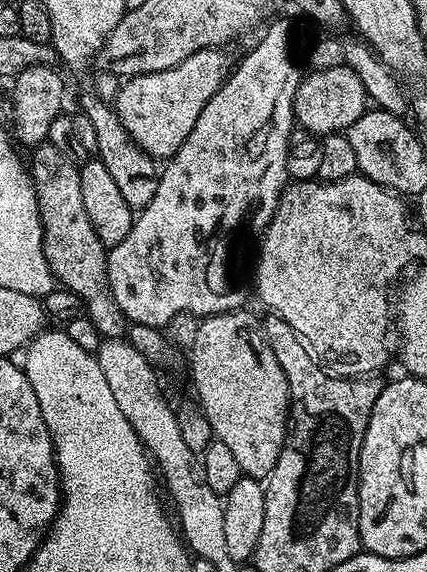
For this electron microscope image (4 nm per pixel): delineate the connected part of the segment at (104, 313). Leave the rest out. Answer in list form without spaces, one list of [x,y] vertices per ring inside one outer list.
[[[49,144],[34,147],[30,154],[29,173],[31,183],[35,186],[35,195],[39,205],[39,219],[43,225],[43,251],[45,252],[48,271],[62,289],[71,291],[76,298],[81,300],[85,307],[85,316],[92,322],[93,327],[97,328],[97,332],[102,339],[126,339],[129,323],[125,312],[121,312],[121,308],[117,308],[117,300],[113,300],[113,292],[109,288],[109,280],[107,279],[108,249],[97,238],[97,233],[93,230],[93,224],[89,222],[88,213],[85,212],[84,198],[81,196],[80,167],[76,163],[70,162],[65,156],[61,156],[61,152],[57,152],[57,148],[53,148]]]

